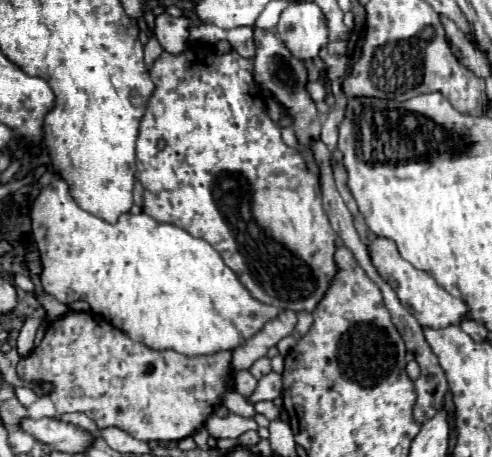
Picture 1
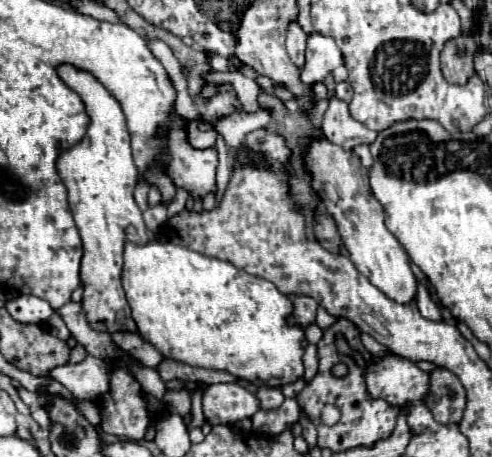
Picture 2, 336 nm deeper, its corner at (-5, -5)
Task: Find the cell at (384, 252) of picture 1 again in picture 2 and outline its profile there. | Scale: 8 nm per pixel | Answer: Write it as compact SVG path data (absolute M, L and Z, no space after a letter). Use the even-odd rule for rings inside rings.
M325 137L313 139L303 157L305 171L311 175L311 187L327 207L329 215L339 227L343 247L349 251L349 259L377 289L397 303L411 303L417 295L417 279L409 267L409 257L395 235L385 227L385 215L381 203L375 199L369 187L369 169L361 165L361 159Z

